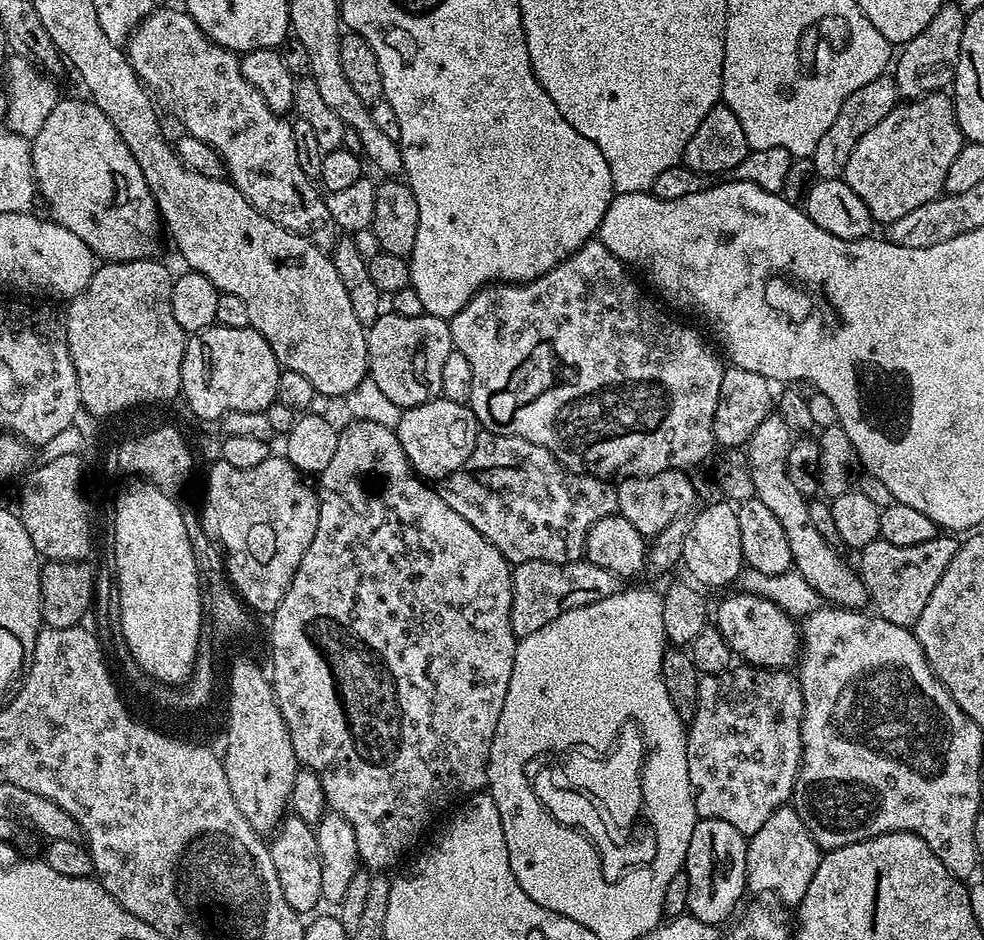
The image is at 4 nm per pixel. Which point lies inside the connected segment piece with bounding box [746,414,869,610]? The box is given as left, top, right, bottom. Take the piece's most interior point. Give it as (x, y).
(818, 561)

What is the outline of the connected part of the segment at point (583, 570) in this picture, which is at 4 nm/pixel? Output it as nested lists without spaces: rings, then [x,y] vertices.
[[[581,558],[575,564],[555,564],[554,562],[522,562],[512,569],[512,610],[510,620],[518,638],[534,634],[542,626],[554,622],[571,608],[593,604],[602,598],[621,591],[622,584],[613,572],[593,567],[587,559]]]

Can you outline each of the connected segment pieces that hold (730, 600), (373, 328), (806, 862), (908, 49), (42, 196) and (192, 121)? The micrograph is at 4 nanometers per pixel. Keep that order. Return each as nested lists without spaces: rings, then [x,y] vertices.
[[[743,590],[737,592],[737,596],[726,597],[717,608],[714,608],[714,625],[723,634],[733,653],[739,659],[741,656],[744,659],[741,661],[748,666],[791,669],[797,663],[802,647],[802,632],[797,621],[778,607],[773,600],[767,600],[764,596],[756,596],[752,592]]]
[[[388,310],[367,329],[368,376],[402,409],[425,404],[442,393],[442,369],[453,352],[449,321],[443,316],[402,318]]]
[[[791,806],[774,810],[766,822],[762,822],[762,830],[748,840],[746,850],[747,891],[756,896],[777,896],[784,904],[798,906],[810,886],[810,878],[814,878],[814,870],[818,870],[822,849],[814,842],[810,830],[802,822]]]
[[[945,2],[928,27],[901,47],[892,76],[903,99],[919,99],[932,92],[943,91],[953,83],[966,20],[959,3]]]
[[[57,99],[54,110],[50,110],[46,122],[42,122],[42,130],[38,130],[38,134],[31,137],[32,169],[36,179],[36,191],[39,199],[48,203],[48,208],[52,211],[49,212],[51,219],[66,226],[66,230],[70,230],[73,234],[78,234],[78,238],[82,238],[82,242],[86,242],[86,246],[90,246],[92,253],[101,261],[143,260],[149,255],[148,247],[152,244],[152,227],[158,224],[156,203],[150,194],[150,186],[146,186],[146,178],[142,178],[142,169],[138,166],[138,162],[134,162],[134,154],[130,154],[130,146],[126,146],[126,142],[122,142],[122,134],[118,134],[118,130],[114,130],[114,122],[110,122],[110,118],[106,118],[106,114],[102,114],[102,110],[98,110],[98,106],[93,104],[91,99],[83,99]]]
[[[179,7],[159,8],[151,11],[126,41],[128,61],[140,83],[149,93],[155,94],[158,100],[160,95],[161,102],[180,115],[184,123],[183,131],[187,135],[206,142],[216,150],[226,169],[227,179],[263,216],[294,234],[306,237],[314,242],[314,246],[331,249],[338,239],[338,229],[321,189],[314,183],[313,177],[308,176],[302,166],[298,166],[292,124],[284,121],[287,119],[281,113],[270,110],[266,98],[262,98],[259,90],[246,82],[237,53],[215,44],[187,11]]]

